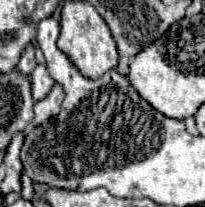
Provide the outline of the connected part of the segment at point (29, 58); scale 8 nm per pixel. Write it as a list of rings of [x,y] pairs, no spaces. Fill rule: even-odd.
[[[29,44],[29,46],[25,48],[25,52],[23,52],[21,60],[19,60],[17,70],[19,70],[21,74],[29,76],[29,74],[33,72],[33,68],[35,68],[35,66],[37,66],[37,64],[35,64],[35,50],[33,50],[33,44]]]

